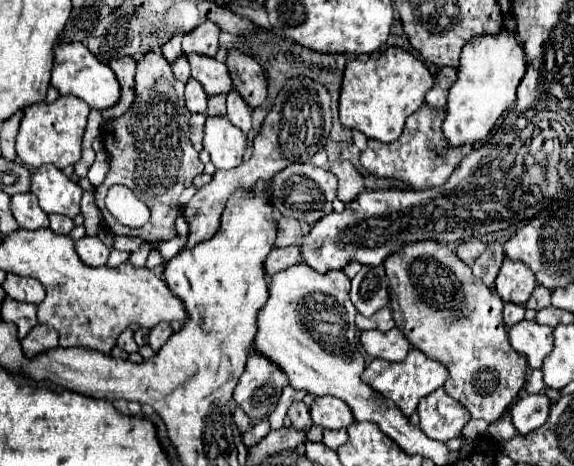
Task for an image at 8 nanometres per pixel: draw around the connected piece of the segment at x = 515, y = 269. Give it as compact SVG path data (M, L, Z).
M505 259L503 267L493 283L495 293L503 299L503 303L525 305L531 291L535 289L535 275L527 271L527 267L519 261Z

